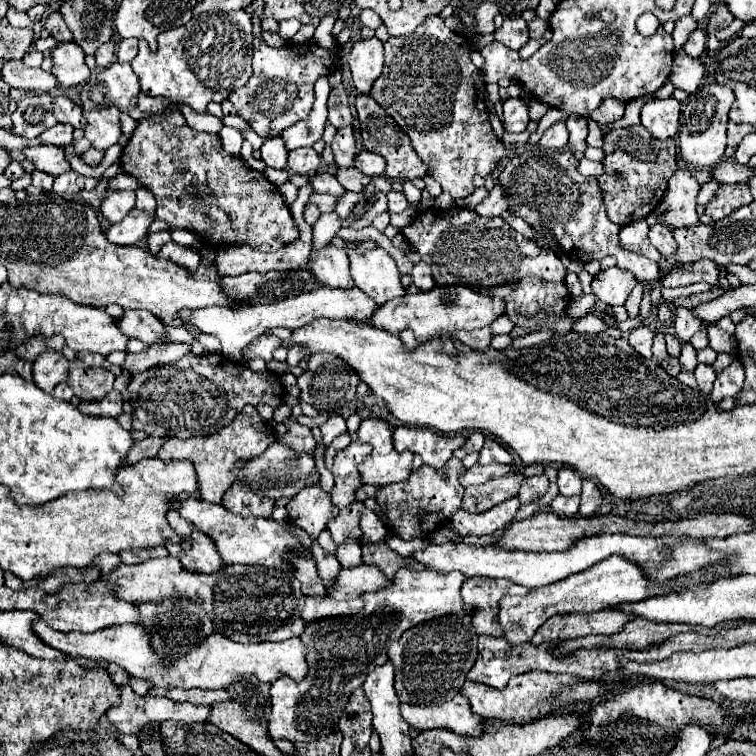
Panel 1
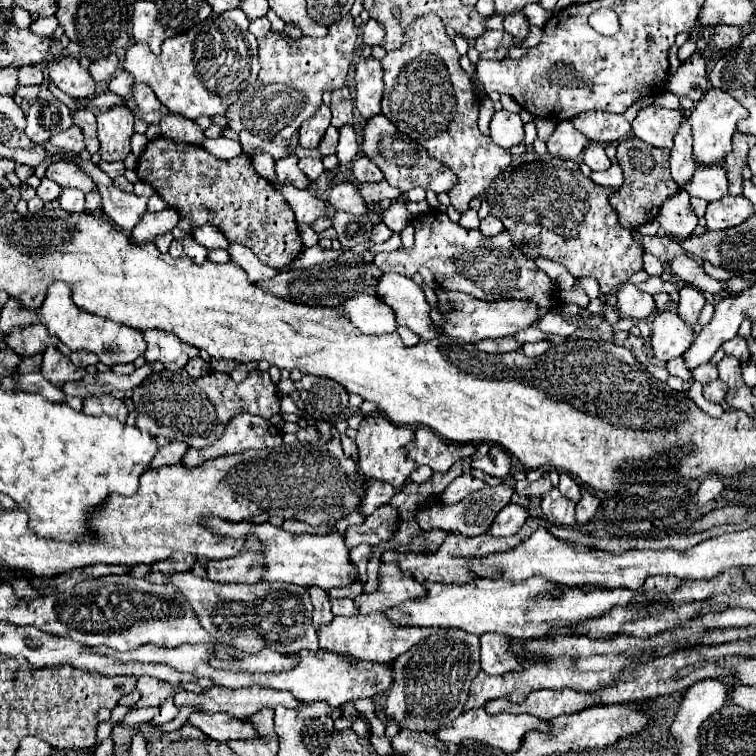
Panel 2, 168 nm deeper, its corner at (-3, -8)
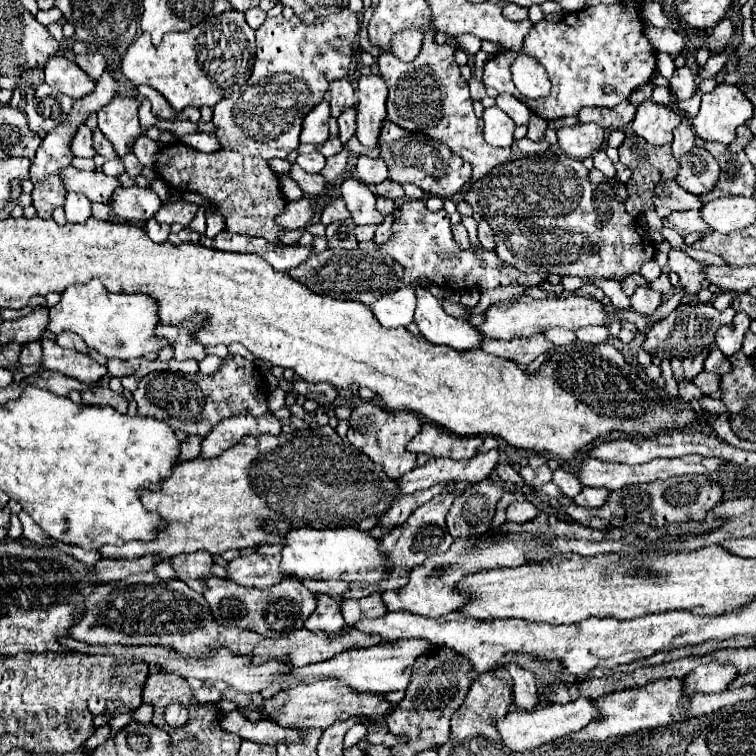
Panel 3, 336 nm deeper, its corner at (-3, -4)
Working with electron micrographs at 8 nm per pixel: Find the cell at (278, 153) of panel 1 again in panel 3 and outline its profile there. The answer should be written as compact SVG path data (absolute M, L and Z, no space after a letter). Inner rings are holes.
M296 162L292 164L292 168L290 168L290 172L286 176L292 178L300 186L300 190L304 194L320 194L324 190L324 186L326 186L326 180L320 174L308 174L308 172L300 170Z

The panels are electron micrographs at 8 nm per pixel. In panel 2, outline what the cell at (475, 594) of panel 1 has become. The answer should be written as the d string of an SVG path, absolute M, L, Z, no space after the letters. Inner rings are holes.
M482 634L482 670L488 674L506 674L520 672L522 664L512 654L512 644L508 636L500 634Z

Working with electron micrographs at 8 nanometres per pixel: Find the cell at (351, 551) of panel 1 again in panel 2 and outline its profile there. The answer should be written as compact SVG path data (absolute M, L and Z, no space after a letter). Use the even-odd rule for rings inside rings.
M354 582L354 584L344 586L344 588L332 588L332 590L328 590L330 598L356 598L360 594L362 594L362 582Z

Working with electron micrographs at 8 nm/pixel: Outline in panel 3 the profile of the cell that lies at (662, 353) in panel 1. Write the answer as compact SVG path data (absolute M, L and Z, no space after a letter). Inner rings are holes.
M694 300L692 304L680 304L676 310L672 310L672 314L668 314L666 318L654 322L654 326L650 328L650 332L646 334L644 340L644 348L658 358L674 358L674 356L692 356L696 352L702 352L706 346L710 346L714 342L714 334L720 326L730 324L734 318L736 310L732 306L728 306L724 312L716 310L710 302L702 304L698 300Z

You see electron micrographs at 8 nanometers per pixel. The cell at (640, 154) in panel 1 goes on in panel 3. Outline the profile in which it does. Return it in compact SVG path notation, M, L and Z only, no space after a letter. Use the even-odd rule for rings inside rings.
M640 136L626 138L622 142L622 146L618 148L618 152L620 152L620 162L626 168L630 168L630 172L632 172L632 178L626 182L628 198L626 198L624 206L626 206L626 212L630 216L638 218L648 208L654 208L654 188L656 188L656 184L662 184L662 182L668 182L668 180L676 180L678 164L676 164L676 160L672 160L670 146L652 146Z

